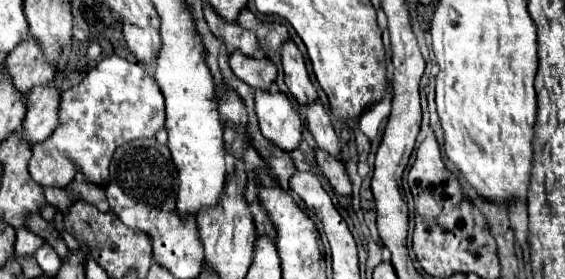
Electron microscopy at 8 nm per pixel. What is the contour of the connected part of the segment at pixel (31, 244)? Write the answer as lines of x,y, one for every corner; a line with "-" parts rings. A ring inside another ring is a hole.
22,228
20,232
16,232
16,254
20,254
20,256
24,256
24,254
32,256
42,244
44,244
44,240
40,236
32,234
30,230

